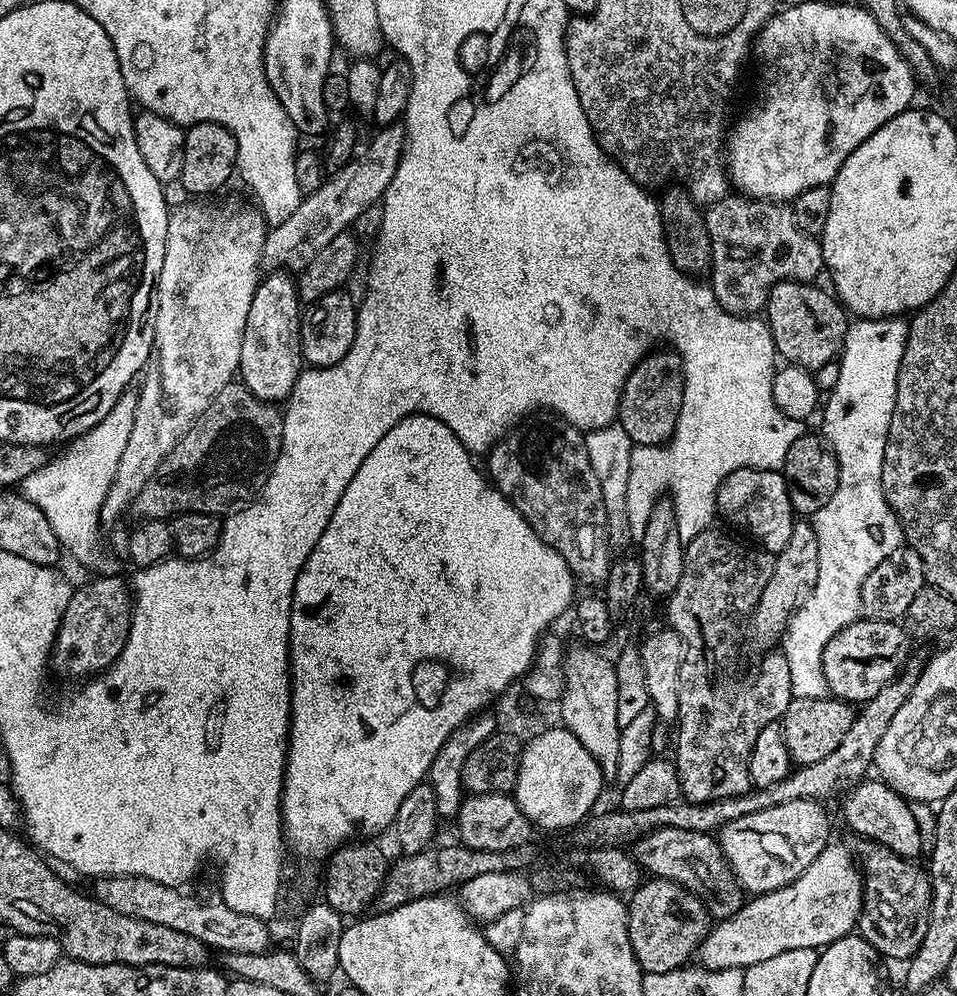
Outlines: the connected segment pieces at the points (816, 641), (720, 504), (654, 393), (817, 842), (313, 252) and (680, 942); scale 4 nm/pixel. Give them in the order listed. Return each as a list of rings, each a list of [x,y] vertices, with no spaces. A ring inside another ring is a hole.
[[[888,316],[872,320],[858,318],[849,323],[844,339],[844,351],[838,360],[838,376],[830,396],[825,397],[822,406],[820,432],[825,443],[838,458],[838,490],[834,490],[834,498],[830,498],[830,502],[826,502],[826,506],[822,506],[822,510],[818,510],[815,516],[811,517],[814,534],[818,534],[818,582],[812,587],[812,593],[788,619],[788,627],[782,637],[786,666],[790,666],[792,694],[802,700],[822,700],[829,695],[826,674],[822,670],[822,654],[826,650],[826,642],[830,642],[830,638],[834,638],[838,630],[861,619],[860,591],[862,582],[866,582],[866,574],[870,574],[870,570],[874,570],[878,562],[882,562],[887,556],[894,554],[894,550],[902,547],[904,532],[900,528],[900,520],[888,505],[888,499],[882,490],[882,462],[894,402],[897,401],[898,370],[902,354],[905,353],[908,332],[909,321],[905,317]]]
[[[743,468],[732,471],[724,479],[716,495],[716,509],[736,527],[744,530],[765,552],[780,552],[790,540],[796,521],[789,500],[788,484],[781,471],[763,471],[760,468]]]
[[[652,350],[641,357],[631,374],[626,378],[621,391],[618,423],[626,430],[626,434],[630,434],[633,445],[665,443],[671,438],[672,431],[676,428],[678,414],[682,410],[682,402],[684,401],[684,360],[676,351],[667,351]]]
[[[814,800],[770,806],[736,818],[718,831],[718,843],[741,889],[748,894],[773,892],[798,878],[830,842],[828,816]]]
[[[400,122],[385,124],[379,131],[372,140],[372,149],[364,157],[353,158],[344,168],[333,171],[323,184],[301,199],[298,210],[290,214],[290,218],[273,223],[267,229],[262,257],[265,265],[272,264],[268,266],[276,270],[305,268],[320,251],[334,242],[334,238],[338,238],[338,234],[349,231],[353,227],[351,224],[371,204],[379,205],[383,201],[384,192],[390,186],[404,153],[405,134]]]
[[[648,878],[627,901],[630,946],[643,972],[662,974],[683,969],[697,955],[710,927],[710,913],[705,901],[695,891],[673,880]]]

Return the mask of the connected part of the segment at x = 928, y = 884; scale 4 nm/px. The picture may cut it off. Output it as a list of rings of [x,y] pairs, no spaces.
[[[853,837],[850,850],[865,877],[863,910],[857,920],[859,935],[886,960],[910,960],[929,929],[932,881],[927,871],[907,857],[896,856],[886,846]]]

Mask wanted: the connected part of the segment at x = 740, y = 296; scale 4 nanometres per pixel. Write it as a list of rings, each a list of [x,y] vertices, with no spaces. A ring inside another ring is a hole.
[[[729,194],[718,202],[707,205],[704,212],[706,230],[712,239],[712,266],[710,287],[718,302],[735,316],[751,316],[765,311],[772,287],[783,280],[812,282],[824,268],[819,239],[808,236],[794,222],[794,214],[787,203],[758,200],[743,194]]]

